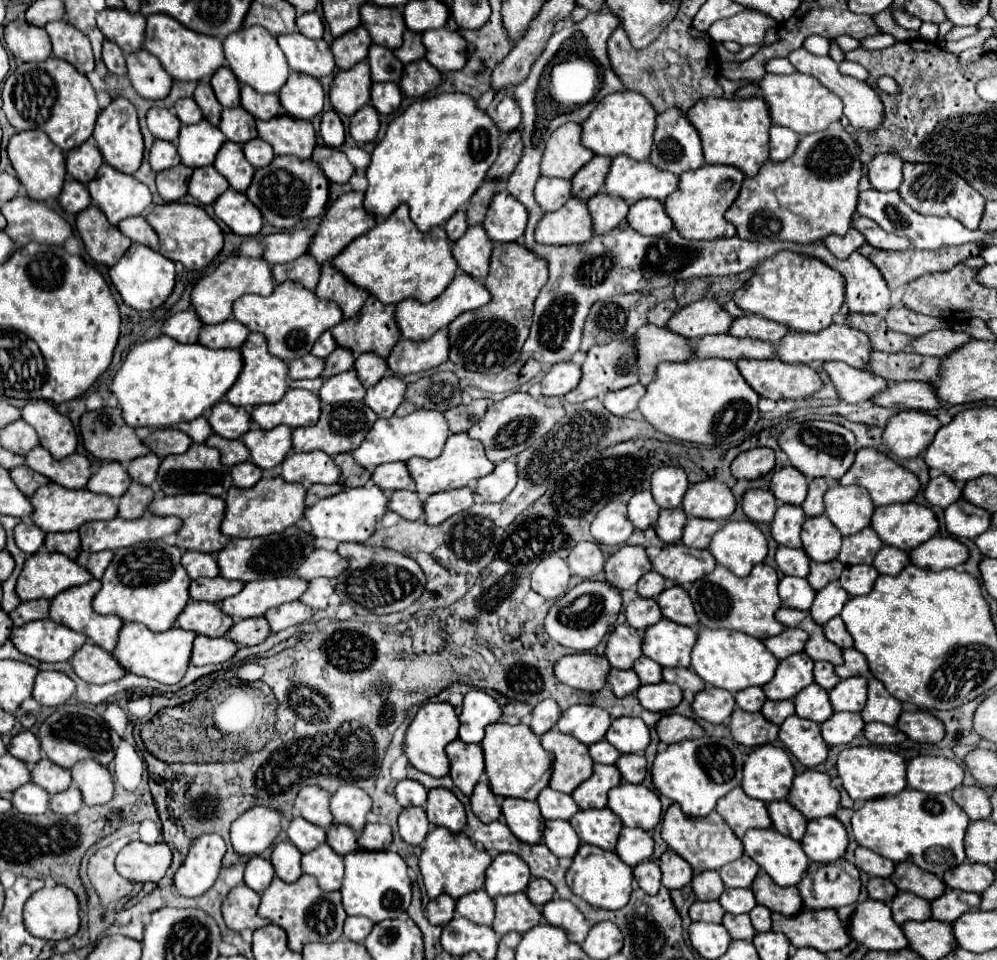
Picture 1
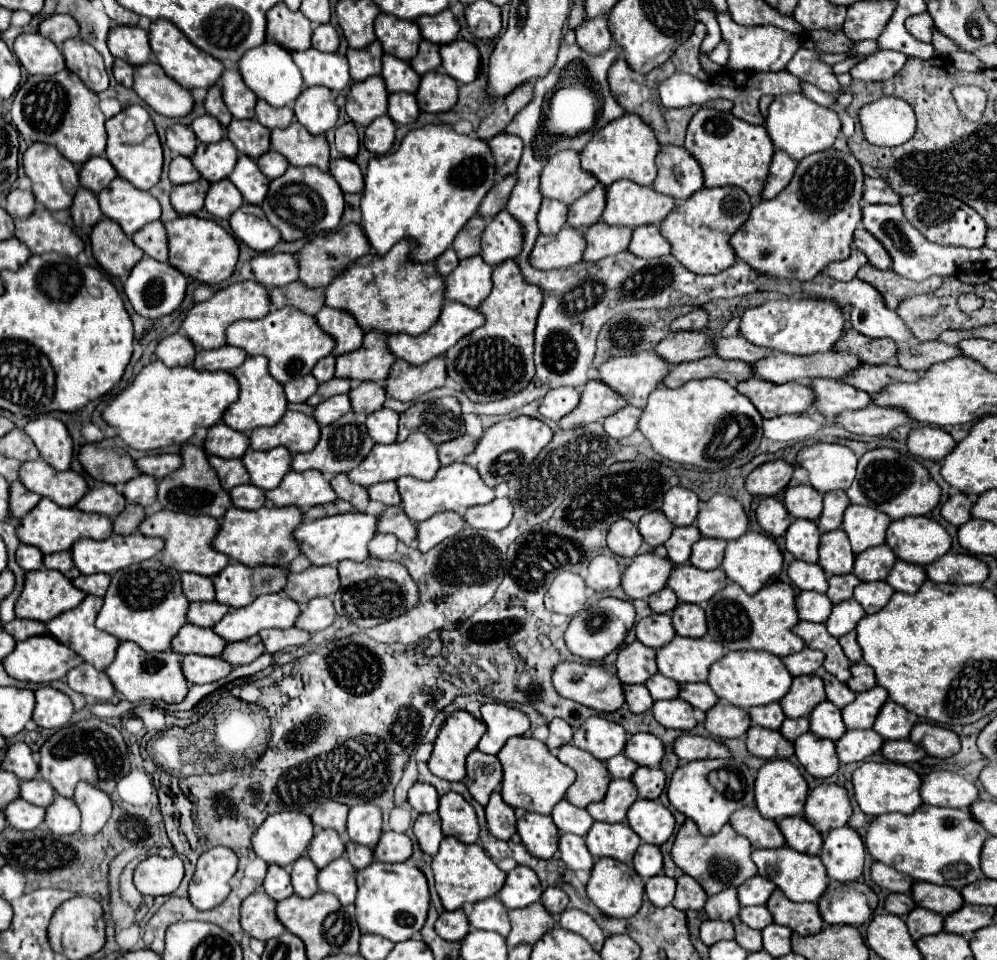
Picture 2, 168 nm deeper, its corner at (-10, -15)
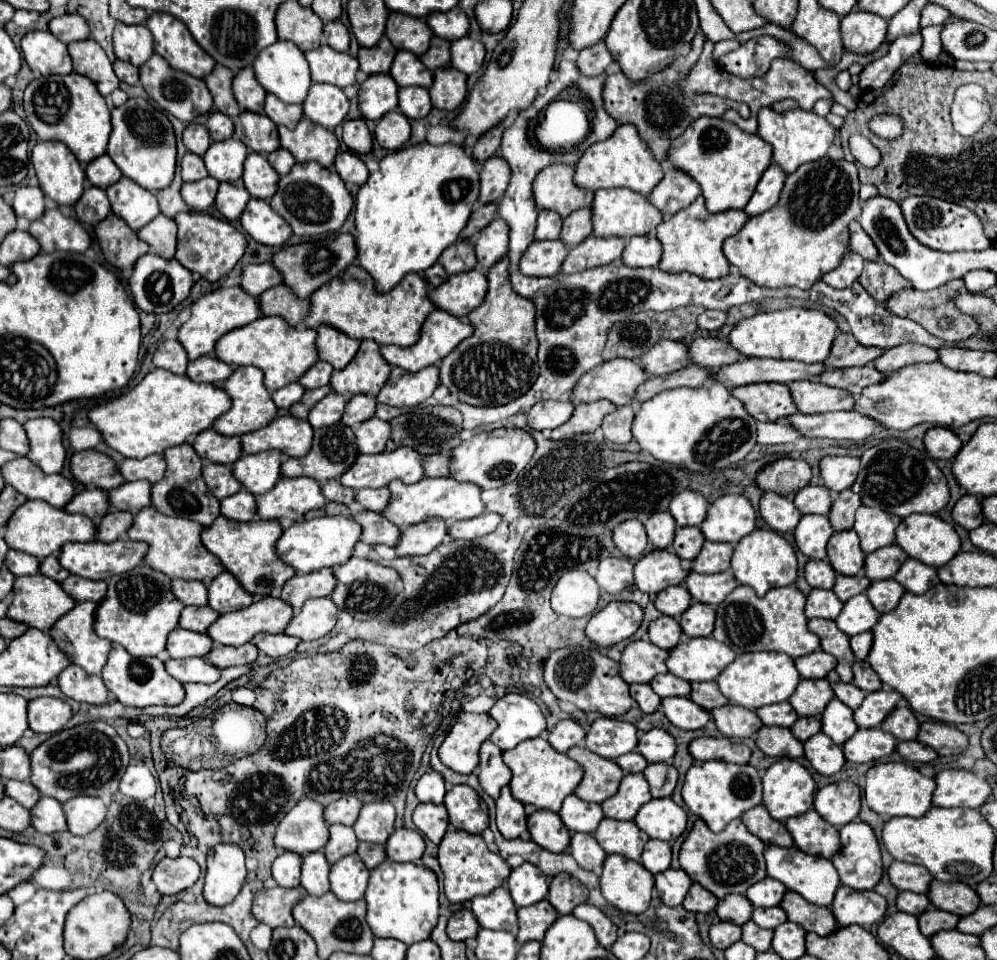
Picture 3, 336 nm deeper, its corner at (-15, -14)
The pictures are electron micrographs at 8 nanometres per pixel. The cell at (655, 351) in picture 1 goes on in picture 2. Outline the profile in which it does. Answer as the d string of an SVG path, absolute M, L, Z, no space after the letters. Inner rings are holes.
M640 352L604 362L600 366L600 380L622 394L628 404L644 408L648 394L662 384L668 368L670 364L654 356L654 352Z

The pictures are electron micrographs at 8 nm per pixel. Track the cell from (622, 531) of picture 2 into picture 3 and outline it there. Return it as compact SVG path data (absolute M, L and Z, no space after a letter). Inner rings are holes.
M637 519L623 521L613 531L613 543L625 557L641 557L645 545L647 545L647 535L645 535L643 523L639 523Z

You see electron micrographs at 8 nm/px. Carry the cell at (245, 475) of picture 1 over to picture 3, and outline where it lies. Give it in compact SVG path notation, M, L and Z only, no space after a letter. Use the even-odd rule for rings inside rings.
M239 491L227 499L221 501L221 515L237 521L237 523L247 523L257 519L257 507L255 507L255 497L247 491Z

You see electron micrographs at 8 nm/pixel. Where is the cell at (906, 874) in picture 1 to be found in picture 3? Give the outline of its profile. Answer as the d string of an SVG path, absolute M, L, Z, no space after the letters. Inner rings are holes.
M933 881L927 897L937 909L955 913L959 917L975 913L981 905L981 899L979 899L977 891L973 887L967 887L965 883L939 883L939 881Z

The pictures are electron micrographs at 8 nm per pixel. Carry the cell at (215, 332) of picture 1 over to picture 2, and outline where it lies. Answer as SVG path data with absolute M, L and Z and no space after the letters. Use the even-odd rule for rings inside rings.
M230 344L218 348L218 350L198 350L194 368L204 370L236 370L246 360L246 352L240 348L230 348Z

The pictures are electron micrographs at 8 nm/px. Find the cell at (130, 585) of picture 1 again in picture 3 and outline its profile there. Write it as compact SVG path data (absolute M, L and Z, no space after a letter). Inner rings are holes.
M137 565L135 569L121 573L121 575L113 575L107 583L107 597L99 603L97 613L95 613L95 623L93 629L99 637L109 639L111 643L117 643L121 647L125 647L133 657L155 657L161 651L165 651L165 643L167 643L167 635L177 627L179 623L179 613L185 607L181 601L177 601L171 593L171 579L147 565Z

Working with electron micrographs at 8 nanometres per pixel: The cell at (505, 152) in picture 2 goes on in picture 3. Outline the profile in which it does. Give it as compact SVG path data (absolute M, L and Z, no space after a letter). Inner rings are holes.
M491 157L481 167L481 187L479 187L479 203L495 203L503 197L503 191L507 189L511 169L501 157Z

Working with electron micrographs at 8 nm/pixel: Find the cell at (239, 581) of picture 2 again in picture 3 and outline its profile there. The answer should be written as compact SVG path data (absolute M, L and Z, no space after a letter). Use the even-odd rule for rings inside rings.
M227 571L219 573L211 581L211 585L207 587L207 593L209 593L209 603L207 605L213 611L219 611L219 615L245 609L245 607L249 607L253 603L253 597Z

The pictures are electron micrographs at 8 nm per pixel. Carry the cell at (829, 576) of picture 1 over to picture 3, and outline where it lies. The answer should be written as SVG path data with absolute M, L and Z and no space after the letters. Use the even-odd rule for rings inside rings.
M837 575L837 583L833 587L835 595L845 603L847 599L863 593L867 587L871 585L871 581L863 575L855 575L855 577L847 577L847 575Z

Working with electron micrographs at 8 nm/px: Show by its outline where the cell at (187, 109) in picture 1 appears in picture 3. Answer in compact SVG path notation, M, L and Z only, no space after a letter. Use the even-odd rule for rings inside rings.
M221 111L211 113L211 117L207 121L207 129L209 129L213 141L225 141L225 139L233 137L233 131L235 131L233 121L227 115L223 115Z

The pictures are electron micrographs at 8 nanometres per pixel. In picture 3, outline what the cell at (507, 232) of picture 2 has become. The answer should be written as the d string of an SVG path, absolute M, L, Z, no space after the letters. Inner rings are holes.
M499 217L479 233L473 247L475 247L477 263L483 271L487 271L507 253L507 239L509 239L507 223Z

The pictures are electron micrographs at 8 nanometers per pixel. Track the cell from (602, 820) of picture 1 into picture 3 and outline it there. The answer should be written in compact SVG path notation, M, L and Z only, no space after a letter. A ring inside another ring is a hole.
M605 817L595 831L595 839L605 849L605 853L619 853L627 859L639 861L649 835L641 831L633 821L617 821Z

